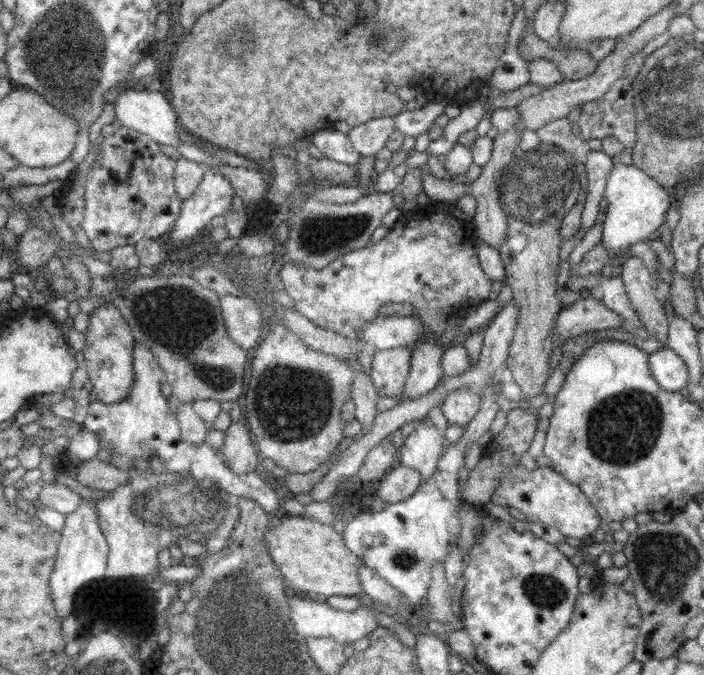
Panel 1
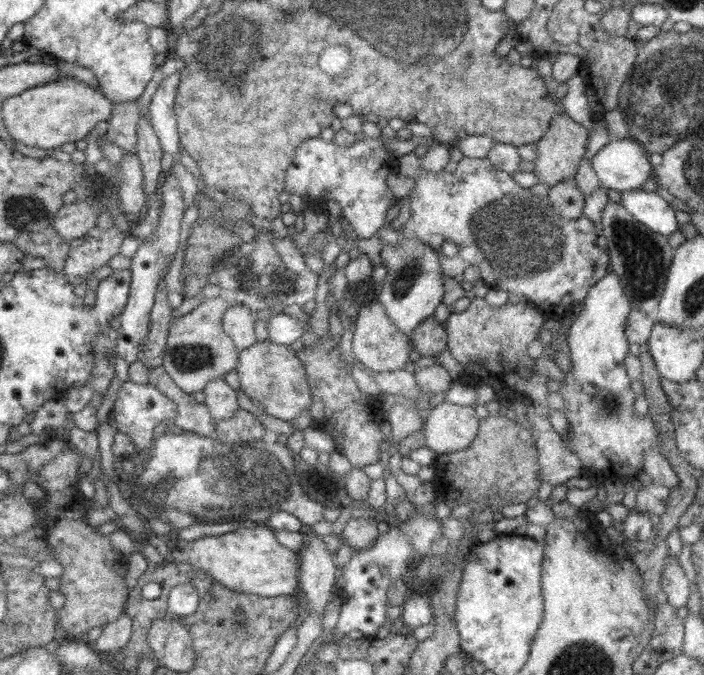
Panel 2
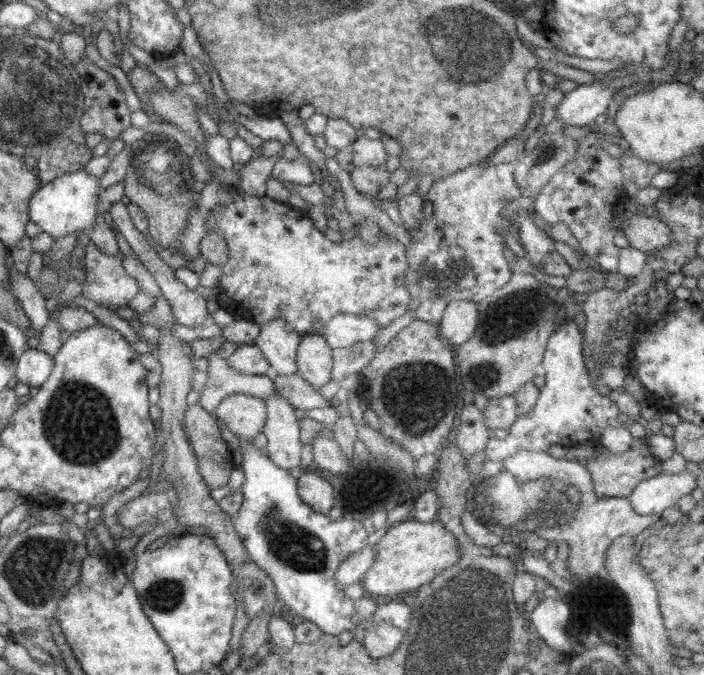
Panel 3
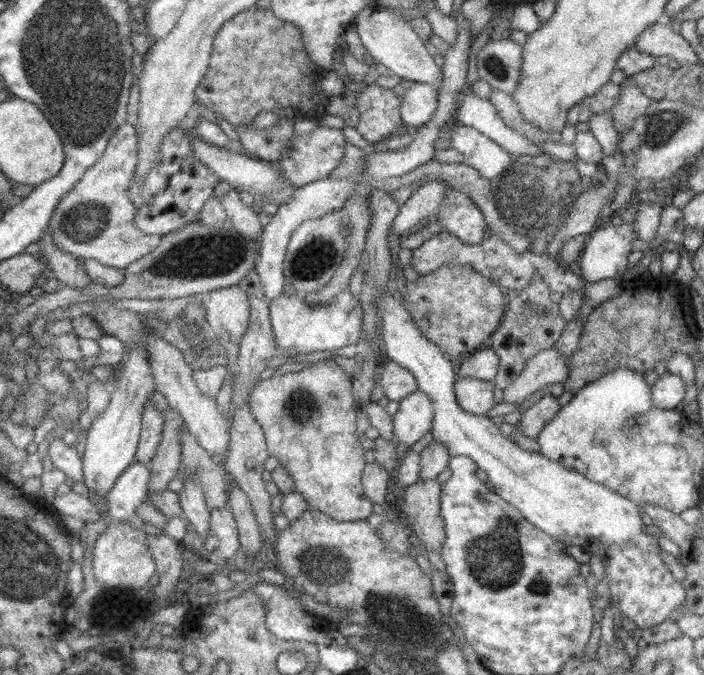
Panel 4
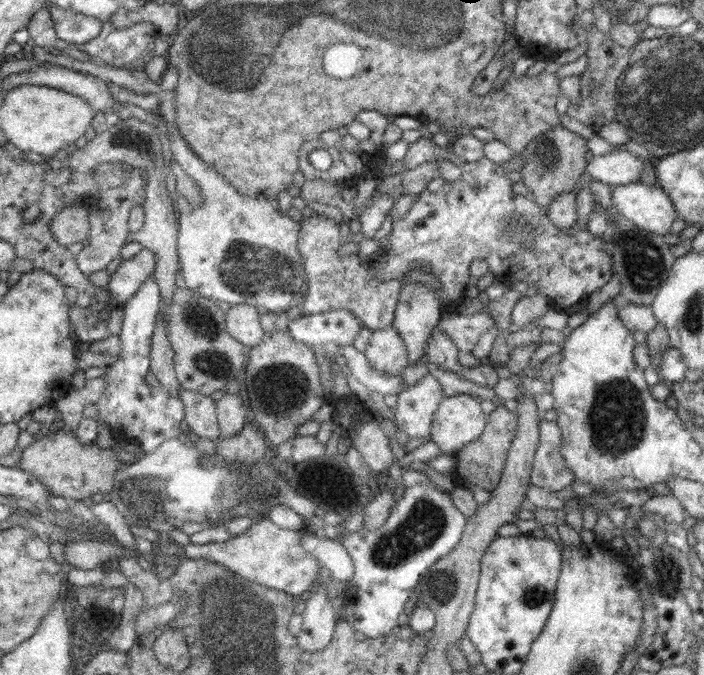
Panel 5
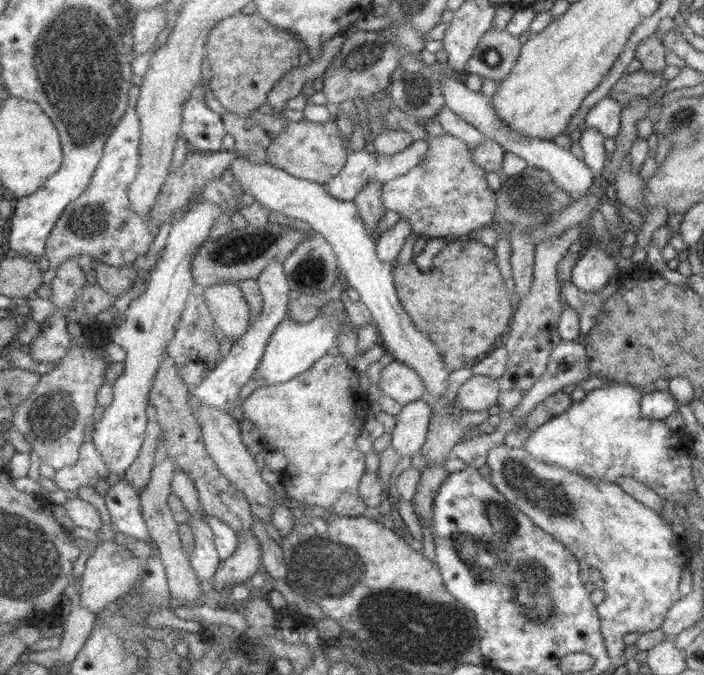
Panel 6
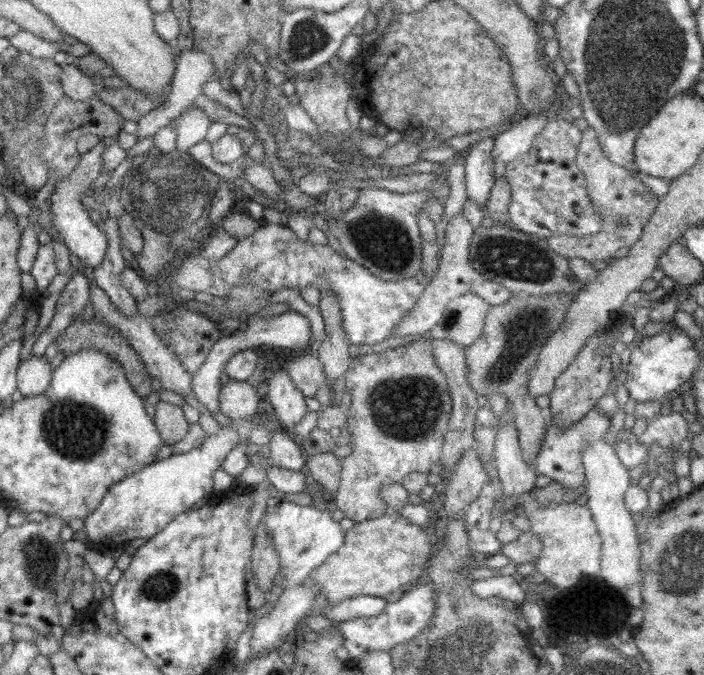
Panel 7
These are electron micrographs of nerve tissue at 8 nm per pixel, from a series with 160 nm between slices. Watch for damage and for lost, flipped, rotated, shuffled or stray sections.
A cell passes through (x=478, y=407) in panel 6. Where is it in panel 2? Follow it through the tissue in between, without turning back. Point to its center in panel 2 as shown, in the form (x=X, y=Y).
(x=447, y=427)

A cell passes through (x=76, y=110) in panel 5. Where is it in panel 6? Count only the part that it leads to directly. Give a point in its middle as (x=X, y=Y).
(x=20, y=145)

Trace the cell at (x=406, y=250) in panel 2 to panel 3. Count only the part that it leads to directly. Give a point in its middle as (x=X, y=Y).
(x=278, y=340)

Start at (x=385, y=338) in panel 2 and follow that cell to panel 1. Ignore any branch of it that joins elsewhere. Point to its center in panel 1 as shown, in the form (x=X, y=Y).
(x=389, y=368)

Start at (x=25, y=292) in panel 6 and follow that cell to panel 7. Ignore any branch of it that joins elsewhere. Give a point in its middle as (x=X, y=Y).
(x=678, y=263)

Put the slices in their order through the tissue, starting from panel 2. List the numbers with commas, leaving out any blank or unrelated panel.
2, 5, 3, 1, 7, 4, 6

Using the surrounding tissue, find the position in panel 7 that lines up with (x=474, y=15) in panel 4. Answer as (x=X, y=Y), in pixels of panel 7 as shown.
(x=229, y=15)

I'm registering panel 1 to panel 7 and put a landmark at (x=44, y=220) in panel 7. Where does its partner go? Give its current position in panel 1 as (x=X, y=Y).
(x=659, y=220)

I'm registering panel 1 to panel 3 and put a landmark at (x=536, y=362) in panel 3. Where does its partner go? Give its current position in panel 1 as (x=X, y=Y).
(x=167, y=362)

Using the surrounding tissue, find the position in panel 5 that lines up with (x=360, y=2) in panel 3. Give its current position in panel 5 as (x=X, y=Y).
(x=343, y=2)

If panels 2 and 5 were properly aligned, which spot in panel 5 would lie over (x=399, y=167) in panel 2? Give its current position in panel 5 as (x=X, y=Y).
(x=399, y=167)

